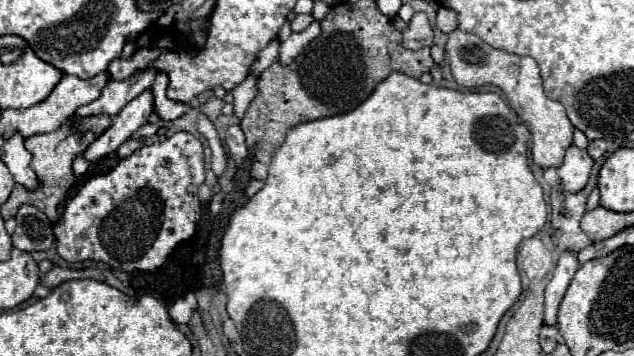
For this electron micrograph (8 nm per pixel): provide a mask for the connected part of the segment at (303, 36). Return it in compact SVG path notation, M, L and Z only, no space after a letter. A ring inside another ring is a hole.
M313 22L307 30L303 30L303 32L293 32L285 42L281 42L281 46L279 46L279 64L283 64L283 66L287 66L287 64L291 64L303 50L305 50L305 46L311 42L311 40L315 40L317 36L321 34L321 24L319 22Z

